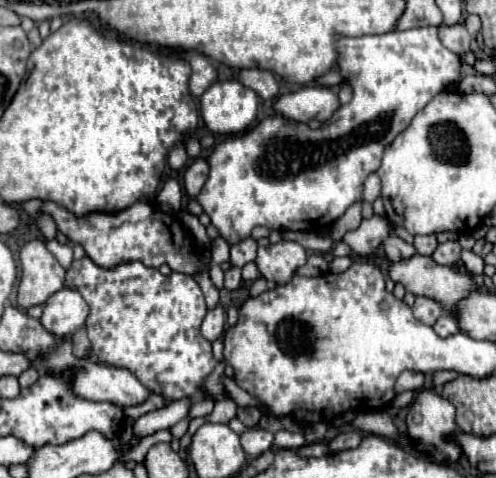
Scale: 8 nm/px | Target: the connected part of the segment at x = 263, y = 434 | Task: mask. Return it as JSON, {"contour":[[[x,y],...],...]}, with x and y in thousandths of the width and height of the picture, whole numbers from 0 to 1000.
{"contour":[[[510,893],[502,902],[494,902],[486,910],[486,931],[490,931],[490,944],[502,952],[502,956],[522,956],[526,948],[542,944],[550,935],[550,906],[546,902],[530,902],[522,893]]]}

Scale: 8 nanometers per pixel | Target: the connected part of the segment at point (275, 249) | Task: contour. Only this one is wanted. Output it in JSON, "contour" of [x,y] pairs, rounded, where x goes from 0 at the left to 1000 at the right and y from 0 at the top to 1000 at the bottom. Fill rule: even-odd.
{"contour":[[[567,504],[542,517],[522,517],[514,550],[538,588],[575,596],[591,584],[595,567],[619,550],[619,533],[603,508]]]}

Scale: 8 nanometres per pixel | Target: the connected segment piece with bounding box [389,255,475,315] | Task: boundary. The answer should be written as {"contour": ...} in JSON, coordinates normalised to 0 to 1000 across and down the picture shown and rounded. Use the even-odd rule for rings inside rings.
{"contour":[[[833,533],[829,542],[817,542],[808,550],[788,550],[784,554],[784,579],[796,592],[808,592],[833,617],[853,617],[853,621],[865,621],[865,626],[889,634],[893,651],[905,659],[917,659],[921,634],[929,626],[938,626],[958,605],[954,575],[946,575],[942,567],[929,567],[921,559],[881,554],[881,550],[873,550],[869,538],[853,538],[853,533]]]}

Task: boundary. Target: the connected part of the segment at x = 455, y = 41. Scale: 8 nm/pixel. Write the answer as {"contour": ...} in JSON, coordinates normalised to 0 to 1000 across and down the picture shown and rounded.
{"contour":[[[925,48],[913,52],[913,56],[889,52],[889,56],[885,56],[885,73],[889,73],[893,94],[897,94],[905,107],[913,107],[913,111],[921,111],[921,115],[933,115],[933,111],[946,107],[950,73],[946,73],[946,65],[942,65],[933,52],[925,52]]]}

